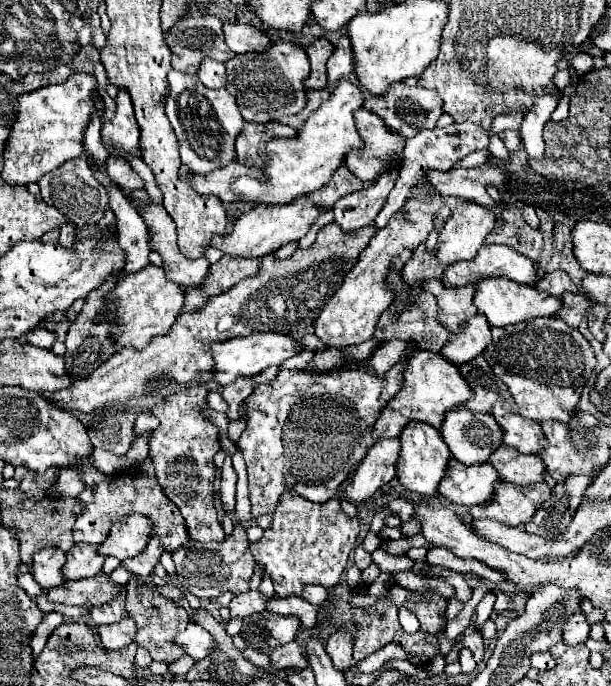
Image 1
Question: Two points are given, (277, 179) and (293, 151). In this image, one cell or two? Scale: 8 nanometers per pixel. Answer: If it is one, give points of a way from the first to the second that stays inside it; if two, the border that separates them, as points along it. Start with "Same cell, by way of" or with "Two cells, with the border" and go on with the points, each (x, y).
Same cell, by way of (284, 164)

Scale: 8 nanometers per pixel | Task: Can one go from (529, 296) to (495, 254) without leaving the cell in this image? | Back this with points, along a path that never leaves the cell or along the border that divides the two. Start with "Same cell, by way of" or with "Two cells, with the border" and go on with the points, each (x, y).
Two cells, with the border (475, 286), (478, 284), (478, 281), (491, 278), (506, 278), (514, 281), (514, 283), (531, 285)

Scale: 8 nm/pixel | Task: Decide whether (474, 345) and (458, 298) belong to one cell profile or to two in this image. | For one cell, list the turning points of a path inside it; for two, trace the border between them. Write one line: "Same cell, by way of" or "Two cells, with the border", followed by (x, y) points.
Two cells, with the border (453, 334), (458, 333), (461, 326), (466, 321), (470, 321), (479, 312)

